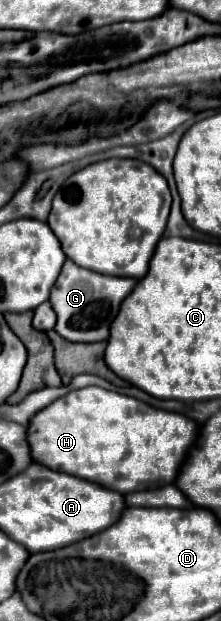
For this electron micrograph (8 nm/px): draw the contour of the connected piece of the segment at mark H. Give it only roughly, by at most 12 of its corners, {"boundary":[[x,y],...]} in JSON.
{"boundary":[[86,386],[36,412],[34,462],[128,494],[172,484],[182,414]]}

